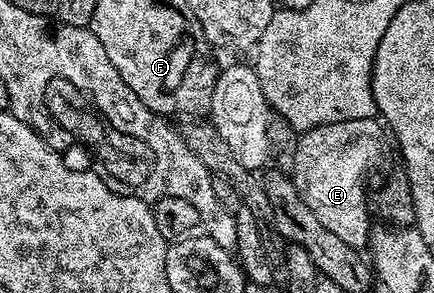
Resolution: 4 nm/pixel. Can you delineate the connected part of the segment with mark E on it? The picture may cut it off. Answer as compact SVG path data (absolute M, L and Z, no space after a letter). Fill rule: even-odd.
M376 117L368 119L354 119L353 121L330 123L329 125L314 127L299 134L300 142L298 143L298 151L294 159L294 167L290 171L290 179L295 183L297 191L302 195L302 199L306 203L306 207L310 207L310 211L314 211L314 216L322 222L322 227L327 227L334 235L338 235L338 239L342 239L342 243L347 243L349 247L354 247L361 251L367 250L370 245L370 238L374 228L372 217L368 214L368 205L370 209L370 193L364 190L364 176L371 171L376 165L376 160L384 153L384 133L386 137L386 129Z

